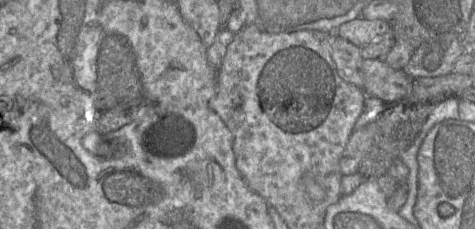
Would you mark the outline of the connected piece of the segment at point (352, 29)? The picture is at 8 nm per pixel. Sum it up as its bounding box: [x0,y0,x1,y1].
[334,16,390,48]

